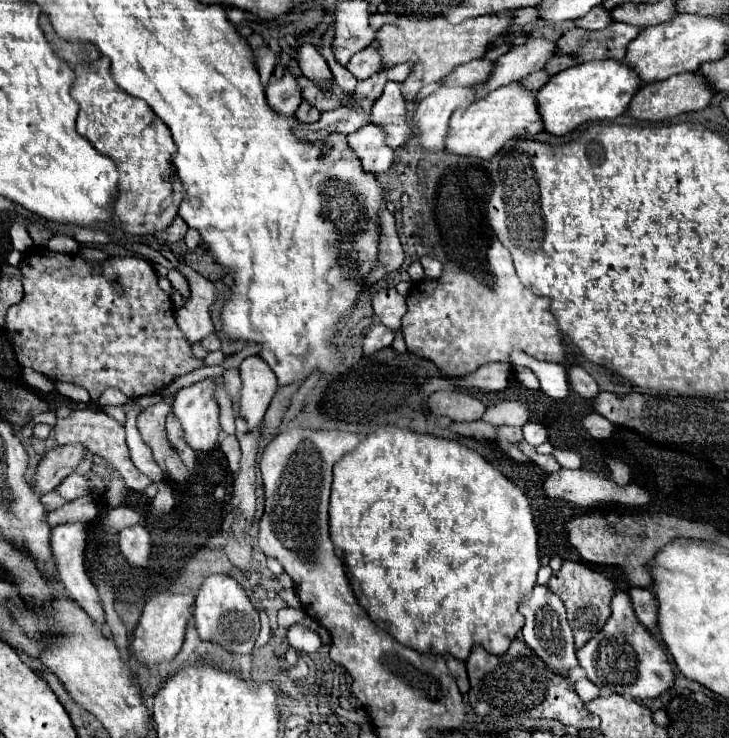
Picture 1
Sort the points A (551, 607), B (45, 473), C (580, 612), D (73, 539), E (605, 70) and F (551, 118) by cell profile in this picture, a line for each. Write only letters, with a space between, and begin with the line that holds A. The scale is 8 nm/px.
A
B
C
D
E F

